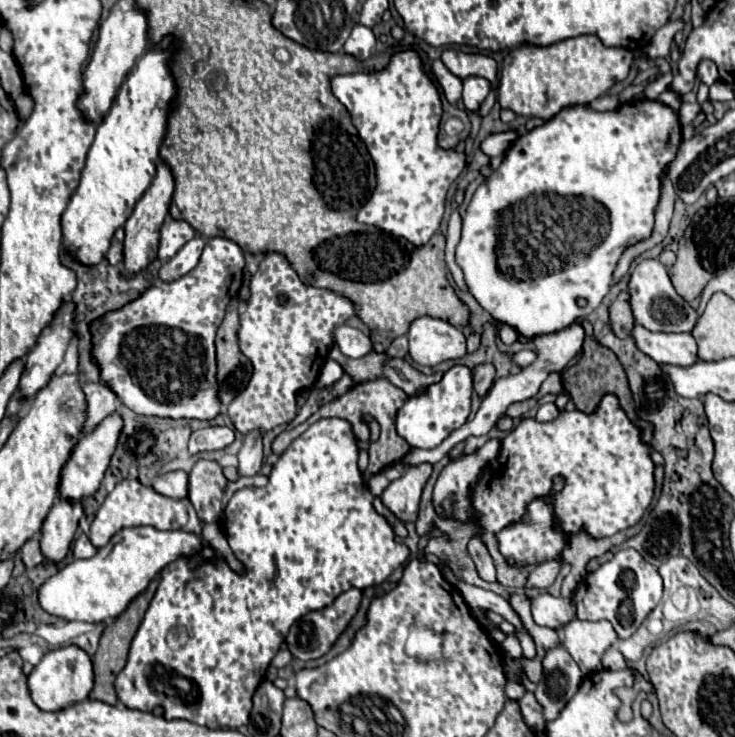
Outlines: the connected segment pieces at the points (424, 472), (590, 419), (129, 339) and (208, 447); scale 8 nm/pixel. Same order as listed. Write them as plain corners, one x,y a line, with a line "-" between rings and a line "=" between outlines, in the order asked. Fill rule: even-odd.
429,463
407,467
405,473
383,491
383,495
381,495
383,505
403,523
405,521
413,523
417,519
419,497
421,497
421,491
423,491
429,475
431,475
=
605,395
599,405
599,413
587,415
583,411
561,411
557,419
549,423
539,423
535,419
521,419
521,423
501,439
499,455
485,465
479,481
471,489
473,521
481,529
501,531
509,523
523,517
525,505
539,495
547,495
551,489
551,477
565,477
565,487
561,493
551,495
555,515
559,519
559,529
571,537
585,529
593,537
609,537
621,529
635,525
653,499
653,461
649,457
651,447
639,437
639,429
627,419
625,411
619,407
617,397
=
211,237
205,243
201,261
197,263
195,269
191,269
185,277
179,277
175,281
157,281
153,287
149,287
145,293
141,293
141,297
137,297
135,301
129,301
127,305
123,305
121,309
115,311
107,311
101,319
91,321
89,323
89,331
91,331
91,357
93,363
99,367
101,371
101,381
105,381
105,385
109,385
109,389
113,389
113,393
117,393
117,397
135,413
139,415
155,415
155,417
171,417
171,419
213,419
219,411
219,397
217,397
217,383
215,383
215,331
221,325
221,319
225,315
225,307
231,301
231,297
235,297
241,289
241,281
243,281
243,267
245,267
245,259
243,259
243,251
237,243
225,239
225,237
=
219,425
205,427
205,429
197,429
191,433
189,453
195,455
199,451
215,451
215,449
223,449
231,443
233,443
233,429
219,427

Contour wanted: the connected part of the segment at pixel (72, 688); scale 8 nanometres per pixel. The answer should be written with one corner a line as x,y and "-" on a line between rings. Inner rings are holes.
75,645
49,651
41,659
41,663
37,667
33,667
33,671
29,673
27,687
29,687
29,695
31,695
33,703
41,711
61,711
61,709
67,709
69,705
81,703
87,699
89,691
93,689
91,659
83,649
79,649

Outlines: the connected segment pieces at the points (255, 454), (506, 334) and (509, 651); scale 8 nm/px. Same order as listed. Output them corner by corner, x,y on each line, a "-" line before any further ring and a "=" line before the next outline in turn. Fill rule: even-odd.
253,431
245,435
243,447
237,453
239,457
239,475
241,477
255,477
261,471
263,463
263,445
261,445
261,433
=
499,323
499,338
504,344
511,345
518,339
518,333
515,329
505,323
=
514,632
506,635
501,646
504,653
511,658
517,659
523,654
520,642

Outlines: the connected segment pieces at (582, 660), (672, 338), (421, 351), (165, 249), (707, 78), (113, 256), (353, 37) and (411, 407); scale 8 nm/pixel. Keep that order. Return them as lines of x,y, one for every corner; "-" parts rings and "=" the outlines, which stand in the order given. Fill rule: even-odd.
573,619
565,625
565,649
571,653
579,669
589,675
601,671
601,657
609,645
617,641
617,633
613,631
609,621
581,621
=
635,325
631,337
637,349
657,363
691,365
697,359
697,343
691,333
653,333
643,325
=
419,317
409,327
409,355
419,365
437,365
449,359
461,359
465,349
465,335
459,327
435,319
=
167,219
161,227
161,239
159,239
159,259
171,259
181,245
185,245
187,241
191,241
195,237
195,229
185,223
185,221
177,221
177,219
=
707,59
701,61
701,65
697,67
697,75
699,75
699,79
701,79
705,85
713,85
713,83
719,79
715,63
713,63
713,61
707,61
=
119,229
119,231
115,233
115,237
113,237
113,241
111,241
109,251
107,251
107,261
109,261
111,265
119,265
121,259
123,259
123,231
=
355,25
343,51
349,55
355,55
357,59
367,59
375,47
375,35
365,25
=
453,365
440,382
425,387
419,395
407,397
405,405
397,411
397,433
411,445
421,449
435,449
451,431
459,429
471,413
473,375
465,365

